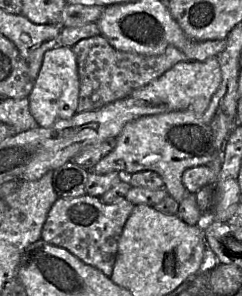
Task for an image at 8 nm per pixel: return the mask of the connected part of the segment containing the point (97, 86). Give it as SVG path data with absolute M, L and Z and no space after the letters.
M101 34L80 40L71 47L77 58L80 81L77 113L100 109L116 100L126 98L163 75L175 64L190 59L170 45L160 55L142 55L115 49Z

